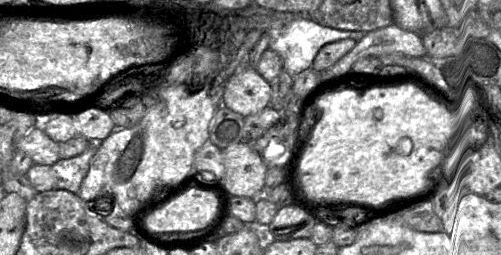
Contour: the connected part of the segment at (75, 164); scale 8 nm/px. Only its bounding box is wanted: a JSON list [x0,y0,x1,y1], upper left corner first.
[52,143,98,194]

